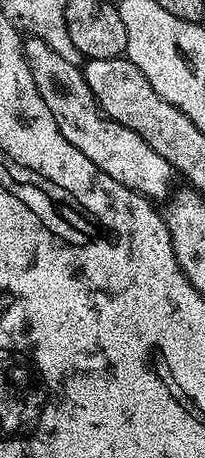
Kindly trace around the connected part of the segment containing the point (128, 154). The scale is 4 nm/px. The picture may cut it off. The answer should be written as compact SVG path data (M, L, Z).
M27 36L23 42L23 53L29 62L29 70L33 74L33 82L37 82L37 90L41 98L45 98L45 106L49 106L49 114L57 118L57 126L65 138L93 166L100 168L113 182L121 182L129 190L138 192L151 200L164 199L169 193L169 184L173 169L147 142L141 134L133 134L129 126L121 126L121 122L113 122L99 108L93 98L93 90L89 90L89 82L85 82L82 67L67 59L61 58L53 46L41 42L41 38Z

